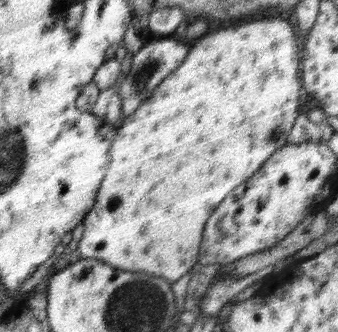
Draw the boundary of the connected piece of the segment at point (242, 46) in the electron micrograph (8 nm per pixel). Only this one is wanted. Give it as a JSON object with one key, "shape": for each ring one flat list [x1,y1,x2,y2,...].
{"shape":[[258,19,244,25,228,27,216,33,210,32,207,36,200,38,190,51,180,67,154,90,152,97,144,100,132,117,123,118,122,127,116,129,116,137,110,147,110,167,108,173,98,189,92,209,83,219,84,231,79,241,77,252,80,259,99,259,112,267,130,272,148,272,158,277,167,279,171,284,180,279,186,273,194,270,198,261,199,249,202,243,204,223,212,215,212,211,218,204,241,183,252,177,260,167,270,158,270,155,287,144,288,134,293,128,298,114,298,101,301,100,300,76,298,70,301,68,301,55,296,43,292,25,284,19]]}

